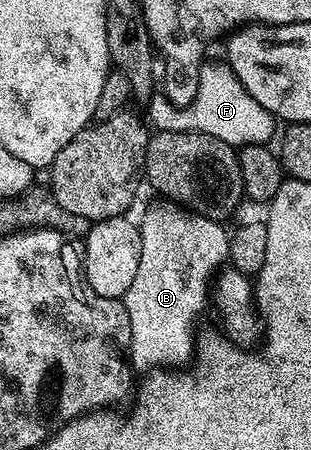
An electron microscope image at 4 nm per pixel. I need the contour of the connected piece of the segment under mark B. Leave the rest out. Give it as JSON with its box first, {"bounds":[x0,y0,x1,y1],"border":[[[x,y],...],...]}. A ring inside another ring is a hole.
{"bounds":[124,205,230,372],"border":[[[165,205],[152,207],[142,220],[140,219],[143,242],[140,264],[136,276],[133,277],[132,286],[128,288],[124,297],[130,321],[128,362],[135,371],[138,369],[142,370],[141,372],[182,368],[185,367],[182,365],[186,361],[186,365],[191,361],[196,350],[194,321],[197,320],[202,305],[208,302],[208,291],[211,289],[216,271],[229,256],[230,234],[225,230],[227,227],[223,223],[213,222],[211,218],[202,218],[196,213]]]}

